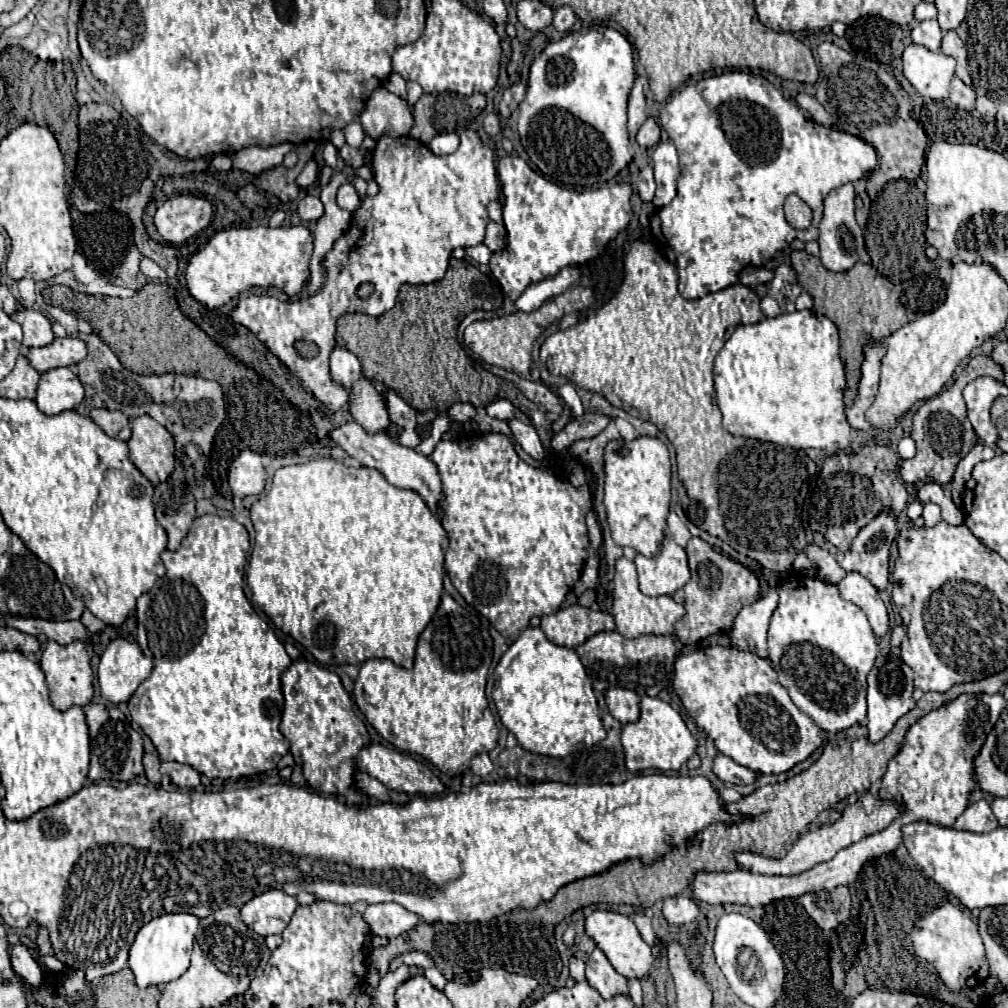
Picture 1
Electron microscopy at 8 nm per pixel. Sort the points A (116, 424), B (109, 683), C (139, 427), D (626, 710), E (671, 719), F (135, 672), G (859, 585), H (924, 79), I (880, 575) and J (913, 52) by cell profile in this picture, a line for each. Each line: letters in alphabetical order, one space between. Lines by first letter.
A
B F
C
D
E
G
H J
I

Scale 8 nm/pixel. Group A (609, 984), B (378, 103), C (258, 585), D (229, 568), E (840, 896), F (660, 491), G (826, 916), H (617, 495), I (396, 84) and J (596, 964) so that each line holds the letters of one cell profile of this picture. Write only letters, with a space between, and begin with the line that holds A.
A J
B
C
D
E G
F H
I

